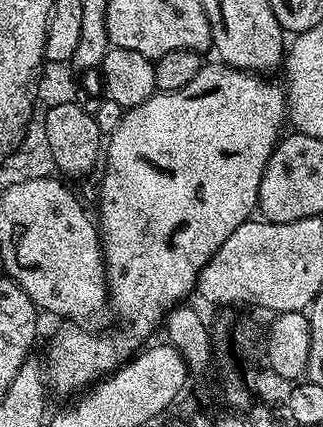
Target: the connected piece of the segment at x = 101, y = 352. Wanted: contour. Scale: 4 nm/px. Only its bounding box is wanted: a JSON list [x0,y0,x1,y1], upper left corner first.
[46,63,286,395]

